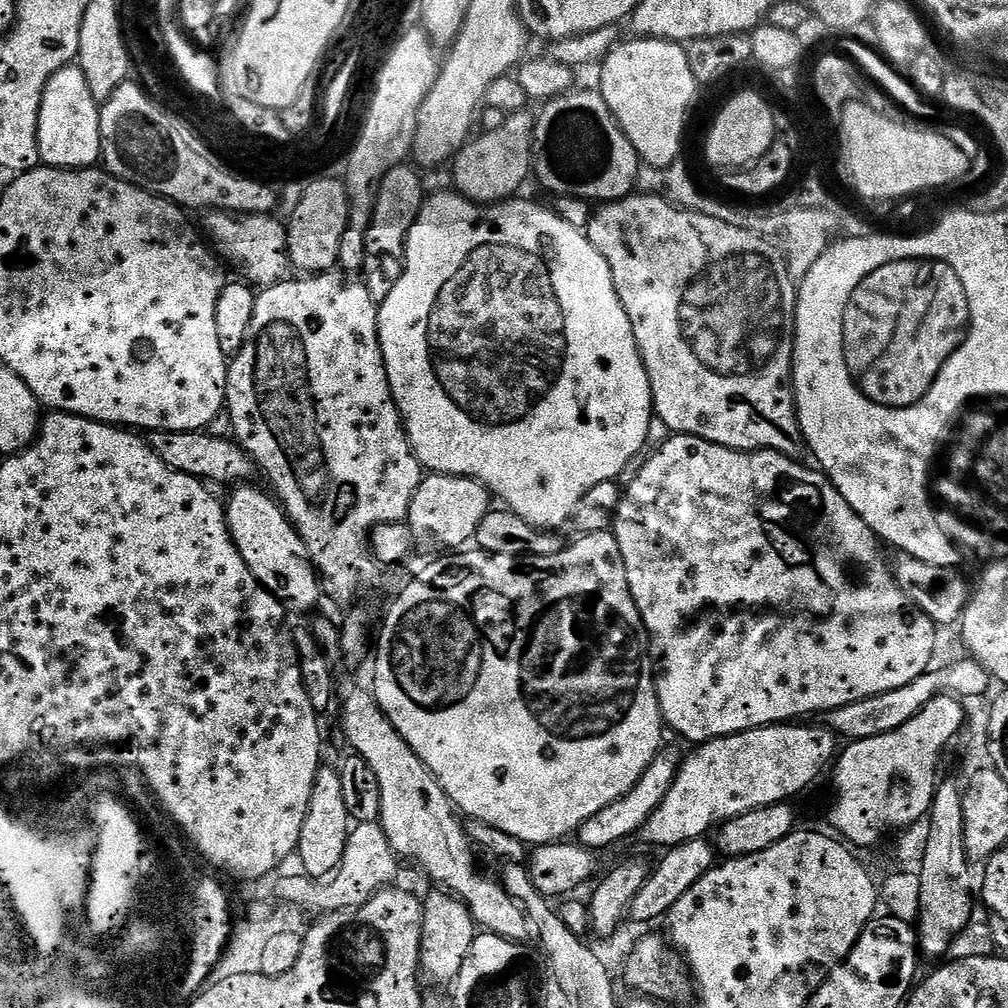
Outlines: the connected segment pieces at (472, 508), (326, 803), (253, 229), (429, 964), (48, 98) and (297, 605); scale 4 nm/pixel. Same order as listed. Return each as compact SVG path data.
M428 474L421 479L418 490L408 507L407 525L413 537L424 544L433 544L440 550L460 550L467 542L475 541L482 518L493 511L494 497L486 486L465 476Z
M322 766L314 778L314 786L310 794L310 806L306 810L306 822L302 822L298 860L303 875L313 880L323 881L331 877L342 862L342 854L346 854L346 842L350 831L350 817L346 810L346 802L342 799L342 778L335 767Z
M209 211L204 220L203 231L208 231L207 239L217 257L229 269L241 272L249 285L263 290L271 284L279 284L290 272L288 259L288 234L283 223L275 220L275 215L246 216L230 212Z
M447 890L430 891L422 900L420 913L420 967L423 975L428 975L436 984L451 985L458 978L458 970L462 970L462 962L466 962L466 954L470 954L478 925L463 900Z
M69 66L58 70L42 94L42 106L38 110L38 150L41 161L50 168L91 168L101 163L100 159L100 109L101 105L90 94L86 86L86 74L79 66Z
M236 486L232 497L226 500L228 529L238 554L250 566L250 574L289 613L317 611L316 603L322 600L320 578L316 567L308 559L306 546L288 520L283 508L267 491L252 486Z

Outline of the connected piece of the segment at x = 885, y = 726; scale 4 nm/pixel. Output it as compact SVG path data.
M969 656L962 657L948 666L938 670L931 669L924 672L914 682L899 687L898 690L887 691L886 694L874 695L868 699L859 700L845 707L836 708L824 716L825 727L830 729L837 737L851 742L866 738L875 738L878 735L890 734L898 727L904 725L923 709L935 696L954 695L958 698L978 698L984 695L992 679L987 670L978 661Z

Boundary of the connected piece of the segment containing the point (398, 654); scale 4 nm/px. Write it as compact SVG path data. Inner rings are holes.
M607 531L580 536L558 554L550 554L550 558L492 556L479 550L468 551L444 554L441 560L426 565L389 606L380 628L380 641L374 644L376 701L401 738L428 767L455 807L464 816L468 815L465 817L469 821L486 822L505 834L514 834L514 838L529 846L567 841L571 832L572 835L579 833L580 827L606 810L606 806L628 796L665 743L666 725L656 697L648 632L630 594L622 550L618 550L615 535Z

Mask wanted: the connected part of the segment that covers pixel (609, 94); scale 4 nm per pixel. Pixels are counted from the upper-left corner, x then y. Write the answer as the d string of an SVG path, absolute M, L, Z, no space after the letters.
M632 38L629 44L617 43L616 47L599 65L600 85L598 91L606 106L620 123L626 138L634 146L637 156L645 165L653 164L656 170L668 170L680 152L684 140L684 123L688 120L688 107L696 100L698 85L694 74L690 74L690 62L683 43L674 40Z

